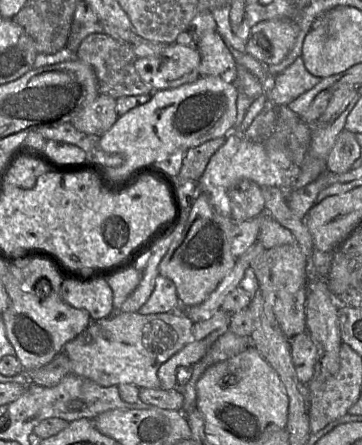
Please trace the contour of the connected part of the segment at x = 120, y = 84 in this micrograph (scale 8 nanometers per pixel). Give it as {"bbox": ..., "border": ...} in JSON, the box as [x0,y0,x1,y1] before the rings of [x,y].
{"bbox":[76,33,153,99],"border":[[[92,33],[80,44],[76,52],[77,58],[90,66],[94,71],[99,94],[109,95],[115,99],[122,96],[136,96],[142,94],[153,95],[153,88],[143,82],[134,68],[137,59],[134,52],[123,43],[105,33]]]}

